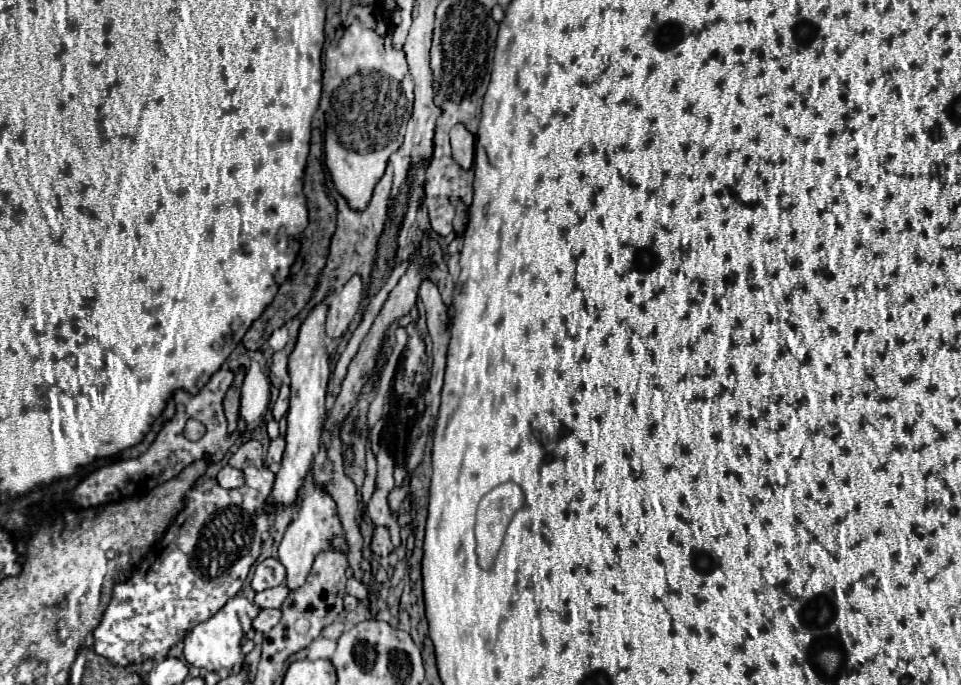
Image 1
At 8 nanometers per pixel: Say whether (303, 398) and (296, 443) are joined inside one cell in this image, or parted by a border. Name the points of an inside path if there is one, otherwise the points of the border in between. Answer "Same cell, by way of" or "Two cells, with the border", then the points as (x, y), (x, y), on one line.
Same cell, by way of (296, 440)

